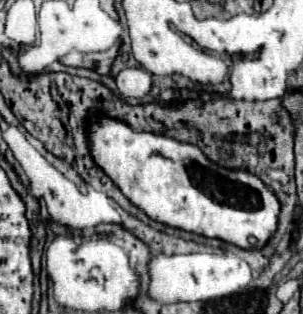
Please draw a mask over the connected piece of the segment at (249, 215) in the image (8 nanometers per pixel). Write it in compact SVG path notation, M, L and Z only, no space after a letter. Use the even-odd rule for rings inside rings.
M93 117L89 143L93 161L101 165L107 177L113 177L121 193L153 221L221 239L241 249L253 249L249 235L257 237L257 249L263 249L277 231L281 203L275 193L249 171L225 169L209 161L197 145L173 141L165 135L139 133L111 117Z

